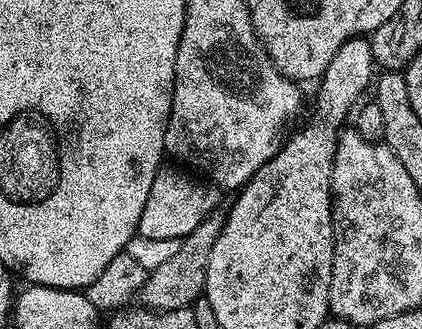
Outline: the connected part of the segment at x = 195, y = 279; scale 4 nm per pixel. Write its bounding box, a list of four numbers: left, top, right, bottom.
[137,213,224,311]

